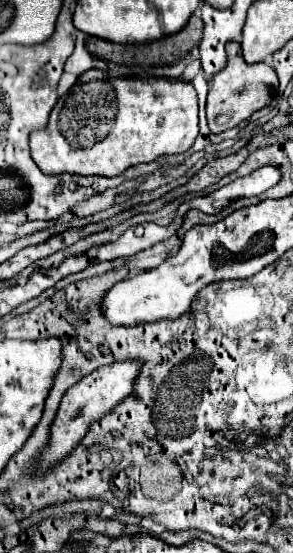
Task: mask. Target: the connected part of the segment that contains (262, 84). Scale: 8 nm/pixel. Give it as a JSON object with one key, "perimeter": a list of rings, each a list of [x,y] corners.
{"perimeter":[[[227,44],[227,66],[221,74],[215,74],[211,80],[209,96],[207,96],[207,124],[213,134],[221,134],[223,130],[235,128],[239,122],[247,120],[253,112],[267,106],[277,94],[277,74],[267,64],[247,64],[241,56],[241,44]]]}

